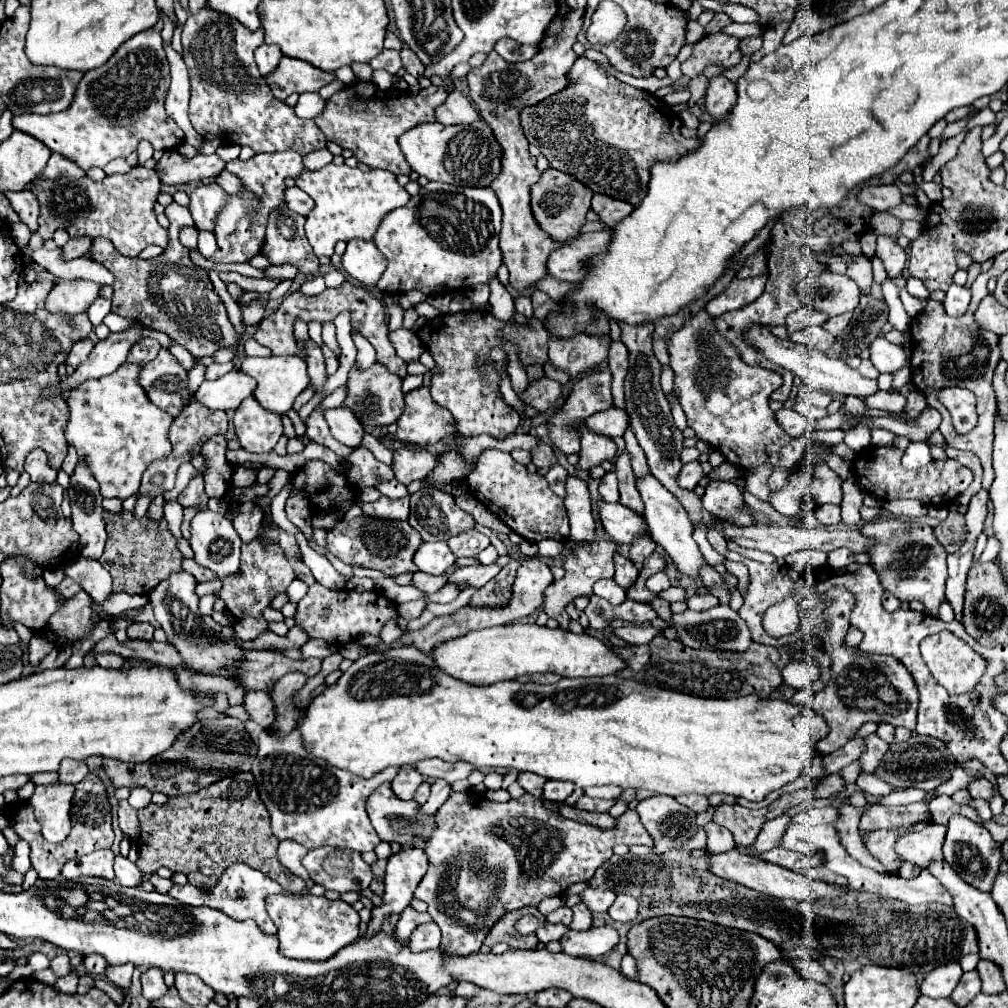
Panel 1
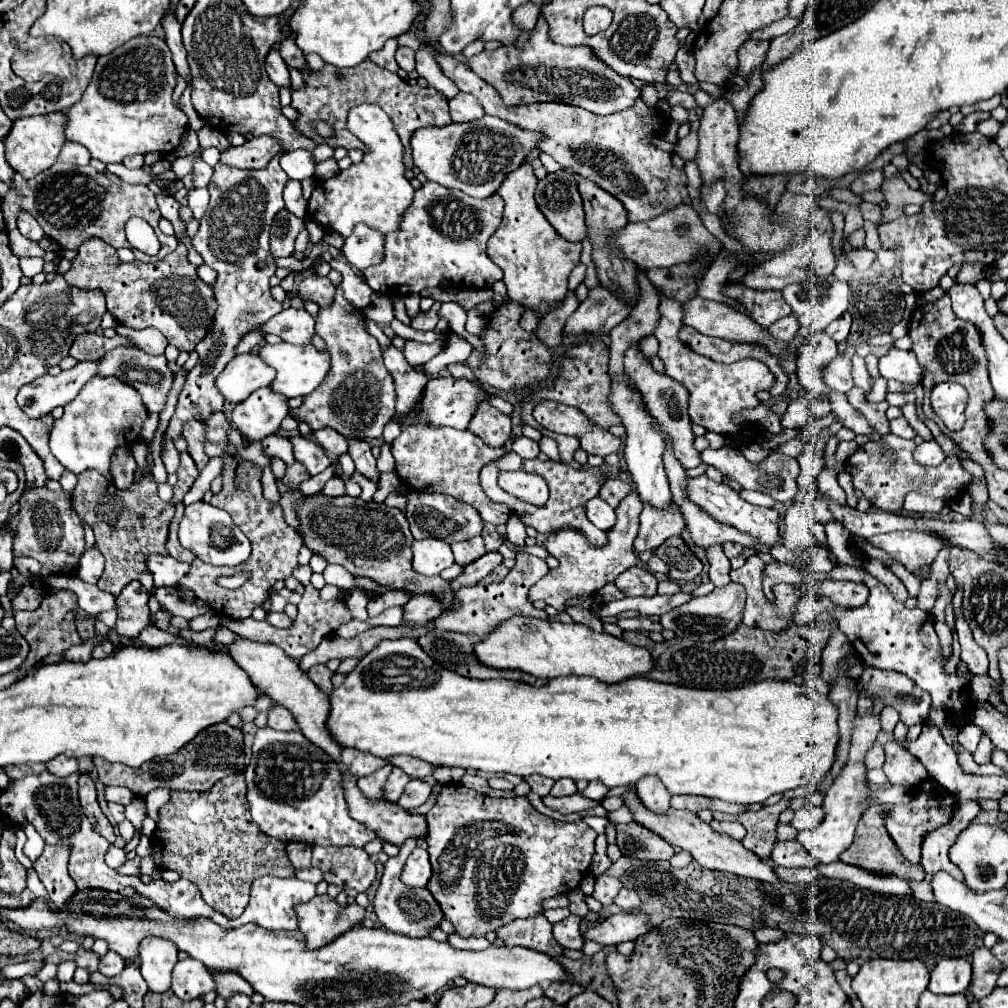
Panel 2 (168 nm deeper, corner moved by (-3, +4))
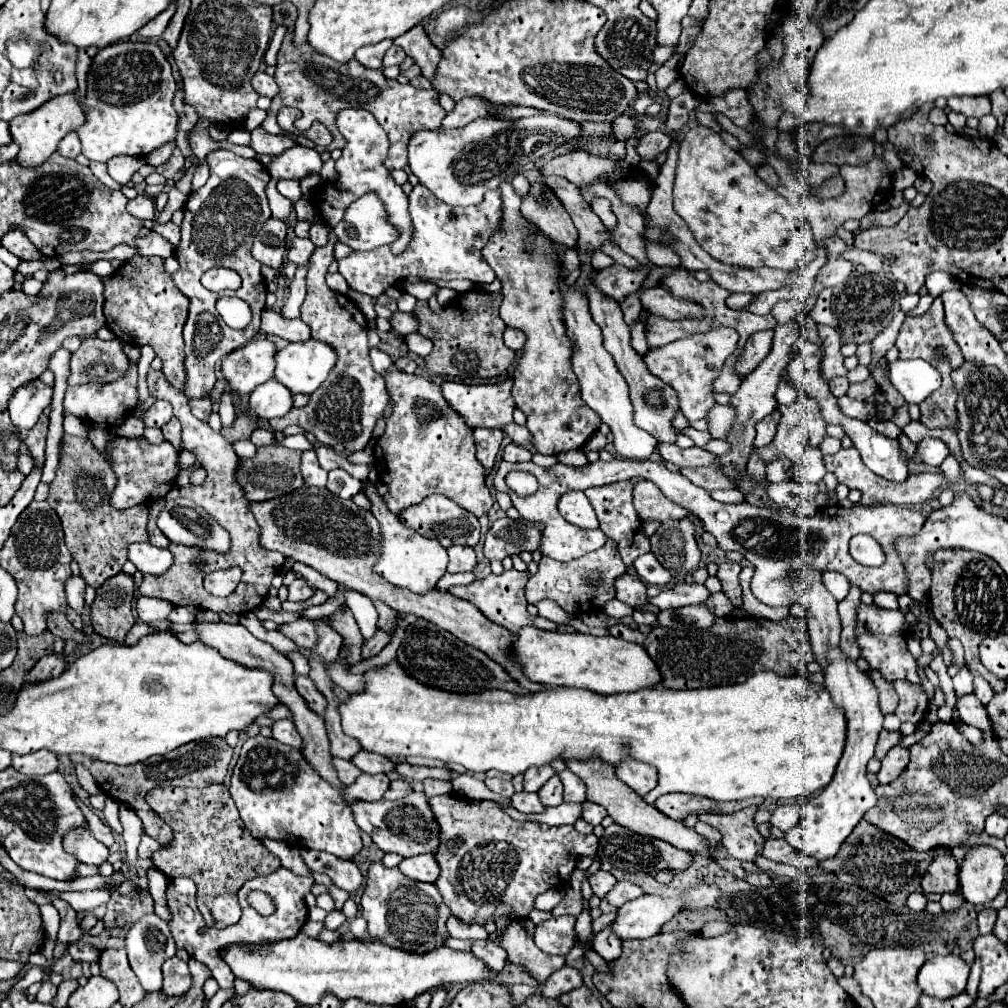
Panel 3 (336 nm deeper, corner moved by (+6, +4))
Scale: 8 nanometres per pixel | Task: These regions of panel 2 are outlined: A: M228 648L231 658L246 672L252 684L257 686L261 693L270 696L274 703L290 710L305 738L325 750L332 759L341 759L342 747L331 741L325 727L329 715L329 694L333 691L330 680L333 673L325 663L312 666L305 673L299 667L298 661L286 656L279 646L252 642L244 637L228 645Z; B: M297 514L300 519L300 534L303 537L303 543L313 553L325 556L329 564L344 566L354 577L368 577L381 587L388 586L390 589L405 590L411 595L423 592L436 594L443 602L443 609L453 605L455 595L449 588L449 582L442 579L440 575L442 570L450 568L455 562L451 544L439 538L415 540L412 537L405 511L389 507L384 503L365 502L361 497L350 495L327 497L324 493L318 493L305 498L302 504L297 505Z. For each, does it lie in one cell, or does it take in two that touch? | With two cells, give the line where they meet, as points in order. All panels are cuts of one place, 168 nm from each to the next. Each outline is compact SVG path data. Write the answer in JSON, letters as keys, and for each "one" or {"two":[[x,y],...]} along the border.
{"A":{"two":[[307,672],[317,684],[328,695]]},"B":{"two":[[415,540],[411,544],[411,565],[425,575],[439,575]]}}

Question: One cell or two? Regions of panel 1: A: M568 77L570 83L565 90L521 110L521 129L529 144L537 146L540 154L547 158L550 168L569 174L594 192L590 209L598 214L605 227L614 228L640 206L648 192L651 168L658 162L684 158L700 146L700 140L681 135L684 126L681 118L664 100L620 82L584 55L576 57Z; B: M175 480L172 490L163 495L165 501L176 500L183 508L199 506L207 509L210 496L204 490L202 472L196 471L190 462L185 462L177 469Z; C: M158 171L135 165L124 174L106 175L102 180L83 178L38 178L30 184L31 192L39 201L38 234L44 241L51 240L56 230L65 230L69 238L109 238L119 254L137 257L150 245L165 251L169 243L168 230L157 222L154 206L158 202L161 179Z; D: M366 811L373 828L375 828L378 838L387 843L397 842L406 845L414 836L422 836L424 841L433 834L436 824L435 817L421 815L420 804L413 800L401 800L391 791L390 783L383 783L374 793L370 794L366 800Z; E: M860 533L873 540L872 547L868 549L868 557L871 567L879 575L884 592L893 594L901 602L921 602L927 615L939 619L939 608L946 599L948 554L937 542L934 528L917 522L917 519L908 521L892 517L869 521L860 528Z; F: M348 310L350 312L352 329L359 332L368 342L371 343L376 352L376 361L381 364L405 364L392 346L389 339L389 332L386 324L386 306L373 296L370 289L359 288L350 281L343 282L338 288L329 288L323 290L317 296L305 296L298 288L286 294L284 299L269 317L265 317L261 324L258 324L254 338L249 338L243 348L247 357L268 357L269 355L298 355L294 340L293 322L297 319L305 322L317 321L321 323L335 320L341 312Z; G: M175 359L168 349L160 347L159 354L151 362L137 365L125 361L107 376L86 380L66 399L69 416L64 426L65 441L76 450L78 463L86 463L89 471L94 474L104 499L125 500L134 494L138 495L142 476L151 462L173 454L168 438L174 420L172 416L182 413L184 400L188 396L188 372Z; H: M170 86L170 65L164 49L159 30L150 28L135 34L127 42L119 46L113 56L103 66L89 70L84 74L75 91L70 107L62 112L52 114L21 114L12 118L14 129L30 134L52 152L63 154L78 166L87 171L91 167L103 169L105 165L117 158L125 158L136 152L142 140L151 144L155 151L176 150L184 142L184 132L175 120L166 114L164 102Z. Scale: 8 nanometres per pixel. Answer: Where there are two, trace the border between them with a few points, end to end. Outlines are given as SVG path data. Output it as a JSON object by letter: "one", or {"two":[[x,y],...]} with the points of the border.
{"A":{"two":[[594,193],[604,193],[608,196],[622,199],[634,207]]},"B":{"two":[[196,471],[186,486],[176,496],[176,499]]},"C":"one","D":"one","E":"one","F":{"two":[[253,339],[268,347],[272,354]]},"G":{"two":[[140,365],[138,383],[144,393],[152,403],[171,416]]},"H":"one"}

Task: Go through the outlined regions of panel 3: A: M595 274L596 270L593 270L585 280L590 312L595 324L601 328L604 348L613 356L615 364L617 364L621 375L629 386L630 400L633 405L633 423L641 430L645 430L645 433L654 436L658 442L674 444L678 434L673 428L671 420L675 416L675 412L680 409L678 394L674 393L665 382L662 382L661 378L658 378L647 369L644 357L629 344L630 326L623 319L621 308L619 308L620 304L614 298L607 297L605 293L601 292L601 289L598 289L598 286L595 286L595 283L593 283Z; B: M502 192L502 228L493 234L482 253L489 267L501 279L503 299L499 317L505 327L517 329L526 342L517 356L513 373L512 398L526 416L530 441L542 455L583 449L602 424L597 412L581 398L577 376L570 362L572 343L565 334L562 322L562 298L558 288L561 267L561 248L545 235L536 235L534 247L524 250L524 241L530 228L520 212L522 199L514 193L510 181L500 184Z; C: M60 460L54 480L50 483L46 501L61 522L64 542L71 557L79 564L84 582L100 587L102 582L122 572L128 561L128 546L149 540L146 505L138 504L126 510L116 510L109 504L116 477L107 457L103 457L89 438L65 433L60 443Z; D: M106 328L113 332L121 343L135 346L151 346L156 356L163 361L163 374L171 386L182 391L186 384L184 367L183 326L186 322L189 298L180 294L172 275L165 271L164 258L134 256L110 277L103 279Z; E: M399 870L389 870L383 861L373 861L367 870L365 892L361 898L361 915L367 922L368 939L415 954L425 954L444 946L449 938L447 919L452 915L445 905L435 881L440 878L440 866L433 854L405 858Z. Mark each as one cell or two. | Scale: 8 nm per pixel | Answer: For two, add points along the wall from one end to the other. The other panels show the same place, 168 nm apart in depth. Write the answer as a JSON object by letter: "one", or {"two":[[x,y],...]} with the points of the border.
{"A":"one","B":"one","C":"one","D":"one","E":{"two":[[398,870],[420,883],[433,883]]}}

